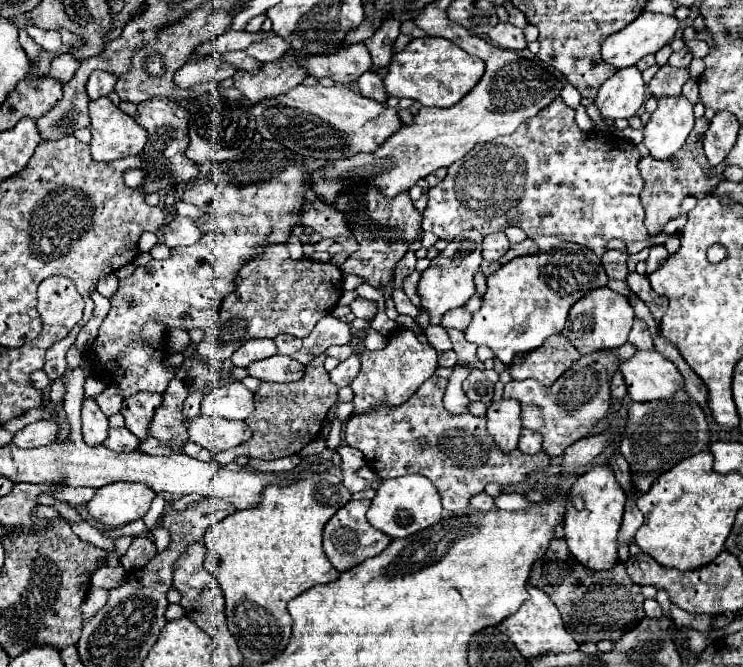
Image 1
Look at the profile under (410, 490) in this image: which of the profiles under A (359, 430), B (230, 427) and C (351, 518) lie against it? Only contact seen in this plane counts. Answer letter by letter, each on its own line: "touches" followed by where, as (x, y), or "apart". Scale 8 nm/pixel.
A: touches (424, 477)
B: apart
C: touches (372, 525)

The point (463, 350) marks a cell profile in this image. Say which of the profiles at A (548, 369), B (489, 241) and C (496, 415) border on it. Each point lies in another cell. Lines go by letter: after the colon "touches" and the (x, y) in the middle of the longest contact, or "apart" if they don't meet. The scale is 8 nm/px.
A: apart
B: apart
C: apart

